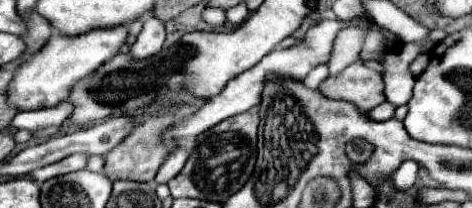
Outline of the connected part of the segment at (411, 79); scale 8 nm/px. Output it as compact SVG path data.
M405 43L397 53L391 51L387 55L387 59L381 61L381 64L376 61L364 62L365 66L381 74L384 73L383 67L385 67L383 81L385 81L385 97L387 97L389 103L407 105L407 101L411 99L413 85L415 85L415 75L411 73L409 65L413 63L413 59L417 59L419 53L421 53L419 43Z

